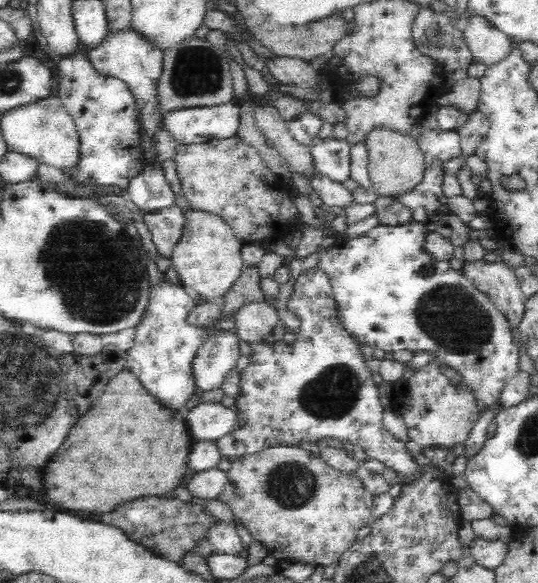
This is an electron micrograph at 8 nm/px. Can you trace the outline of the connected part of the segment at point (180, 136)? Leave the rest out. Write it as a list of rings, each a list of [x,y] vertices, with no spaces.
[[[236,102],[179,109],[165,113],[163,127],[180,145],[227,139],[238,133],[238,109]]]

